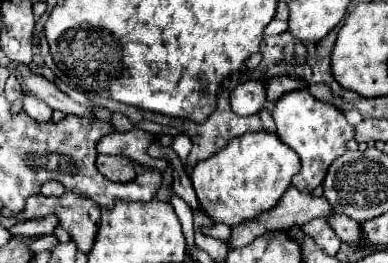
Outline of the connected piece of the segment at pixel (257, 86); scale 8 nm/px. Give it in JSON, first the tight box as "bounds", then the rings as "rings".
{"bounds":[231,80,265,116],"rings":[[[247,80],[237,84],[231,90],[231,110],[237,116],[251,116],[263,108],[265,102],[265,86],[259,80]]]}

